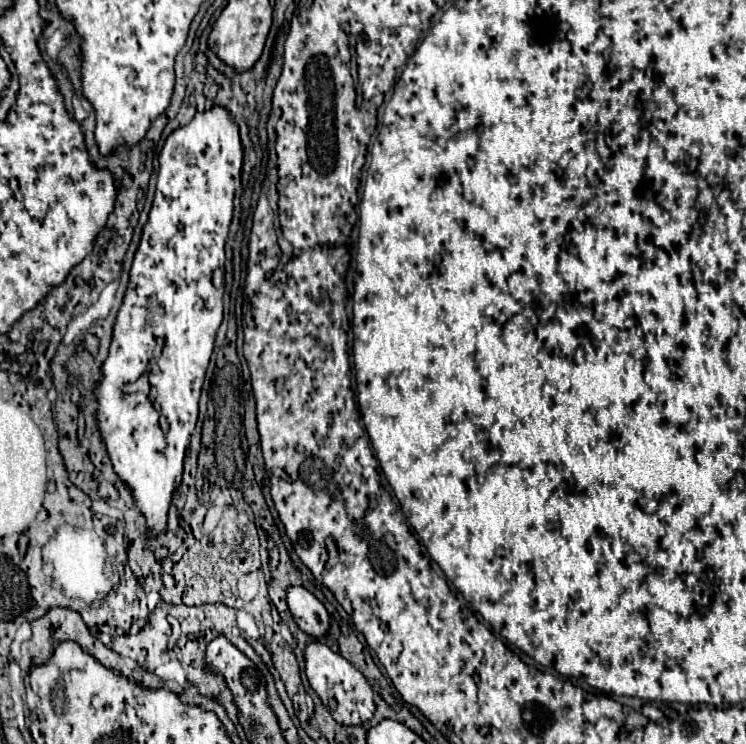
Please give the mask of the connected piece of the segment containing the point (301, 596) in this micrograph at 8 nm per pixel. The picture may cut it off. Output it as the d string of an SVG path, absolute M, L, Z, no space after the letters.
M292 586L288 590L288 610L294 616L300 630L312 638L326 636L330 630L330 614L324 604L306 588Z

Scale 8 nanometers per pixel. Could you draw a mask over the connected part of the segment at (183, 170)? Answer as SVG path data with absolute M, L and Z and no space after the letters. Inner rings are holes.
M218 104L210 110L196 112L190 124L168 136L158 160L160 170L156 198L132 262L124 302L116 316L110 354L102 364L104 378L94 394L100 404L100 430L114 470L122 476L122 480L126 480L126 484L130 484L138 510L146 516L152 536L166 528L166 512L182 474L182 460L198 418L198 398L204 374L210 362L216 332L222 324L224 284L216 286L214 270L224 266L226 260L224 246L232 222L238 176L242 174L244 164L244 146L234 116ZM144 372L148 372L150 392L124 394L124 384L136 382Z

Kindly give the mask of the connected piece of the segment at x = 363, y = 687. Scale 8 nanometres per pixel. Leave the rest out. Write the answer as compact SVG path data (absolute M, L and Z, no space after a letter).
M312 640L306 646L306 676L314 692L322 698L322 704L330 710L336 722L346 726L356 726L372 720L376 704L374 704L374 692L368 680L340 654L332 652L324 642Z

